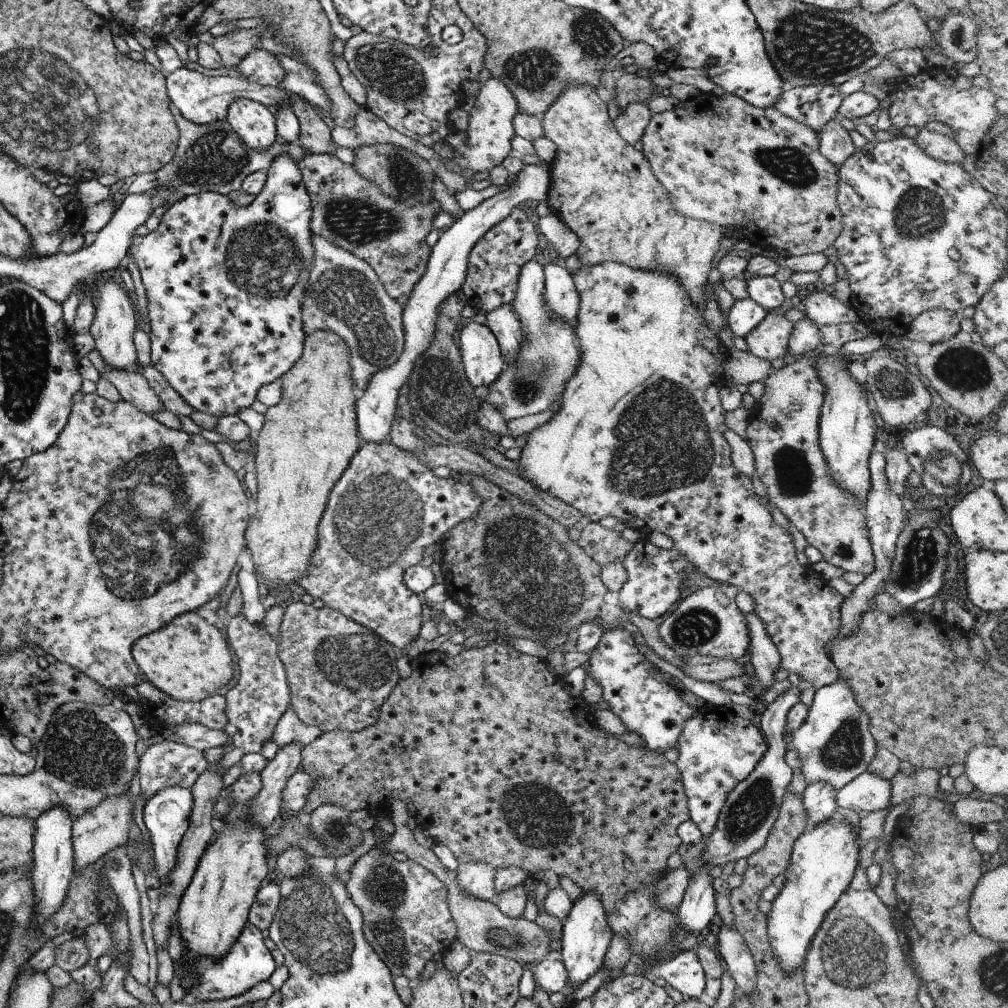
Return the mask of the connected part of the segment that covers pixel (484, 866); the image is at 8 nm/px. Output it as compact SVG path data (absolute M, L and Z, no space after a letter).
M484 861L459 863L457 884L470 894L485 901L493 901L496 896L495 874L497 870Z

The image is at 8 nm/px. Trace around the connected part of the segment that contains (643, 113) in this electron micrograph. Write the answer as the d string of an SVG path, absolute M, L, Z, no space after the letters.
M647 102L628 103L615 118L615 127L626 142L634 145L644 134L651 118Z

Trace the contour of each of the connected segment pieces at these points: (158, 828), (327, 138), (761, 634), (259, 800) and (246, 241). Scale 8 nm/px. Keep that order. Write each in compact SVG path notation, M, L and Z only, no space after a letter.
M165 787L152 795L143 808L142 820L150 832L153 849L153 875L159 878L162 885L169 882L170 871L176 866L178 847L190 826L193 806L194 799L191 789Z
M296 98L290 106L300 123L300 136L298 142L307 150L308 155L327 153L334 155L337 144L332 140L332 125L319 114L312 103Z
M746 614L750 635L750 667L763 686L763 694L775 683L774 674L779 670L780 653L764 627L762 619L756 614Z
M292 742L280 747L269 764L259 773L262 789L249 806L249 821L264 830L276 826L281 819L282 791L287 780L298 770L304 748L302 743Z
M278 155L268 168L267 179L260 194L255 195L254 202L248 206L236 206L228 198L213 192L199 192L195 195L179 198L162 216L158 229L144 237L135 236L129 254L138 265L146 298L148 299L148 320L150 323L151 361L178 394L196 411L212 416L223 417L236 415L240 410L252 406L257 399L257 392L264 385L280 379L286 374L303 353L304 341L307 337L303 329L303 298L313 267L315 252L313 249L313 232L310 228L312 220L312 200L303 181L300 166L287 155Z

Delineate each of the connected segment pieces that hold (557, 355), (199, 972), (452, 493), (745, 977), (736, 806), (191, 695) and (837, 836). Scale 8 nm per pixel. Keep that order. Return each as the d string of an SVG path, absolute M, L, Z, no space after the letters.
M535 259L528 261L521 268L516 298L512 302L524 330L519 357L511 365L506 363L499 377L481 394L483 400L497 406L508 421L548 410L548 406L554 401L554 388L567 384L570 376L577 372L574 364L580 356L576 356L577 350L572 343L575 328L547 309L543 298L544 287L543 266Z
M176 918L169 931L170 934L165 947L175 966L174 980L180 982L180 986L182 986L189 1001L210 1002L210 1000L224 1000L225 998L228 1000L228 998L240 996L256 984L268 980L277 969L272 953L264 943L262 931L249 920L244 925L237 941L232 943L231 949L217 961L210 957L202 957L199 961L192 961L187 965L183 965L181 961L185 954L185 940L179 933Z
M390 439L379 443L362 442L338 482L332 487L328 502L318 523L317 547L311 556L306 574L297 583L326 607L340 611L350 620L368 627L388 641L402 654L418 636L422 625L422 603L418 594L404 582L407 568L417 565L424 550L440 541L459 522L474 518L481 498L473 486L458 473L441 478L419 461L416 453L396 446Z
M722 925L718 933L719 951L730 970L730 975L740 988L749 995L755 989L756 967L744 937L738 929Z
M791 687L780 694L772 703L761 707L757 716L757 724L761 728L767 743L767 751L750 773L748 778L740 781L727 796L719 814L714 832L711 833L707 845L701 855L707 867L717 864L723 868L728 862L749 857L764 846L769 830L778 818L783 796L788 790L791 778L795 775L784 761L784 754L789 748L786 733L787 712L800 701L800 689Z
M197 611L177 616L172 622L156 632L139 638L131 653L145 679L168 696L187 703L197 703L214 695L218 688L226 686L234 676L234 660L226 638L213 624L201 618Z
M836 816L822 821L811 831L805 831L793 844L791 859L785 872L785 885L779 890L767 915L771 948L787 973L804 968L808 948L822 920L841 894L849 888L859 864L861 847L856 841L857 830L843 817Z

